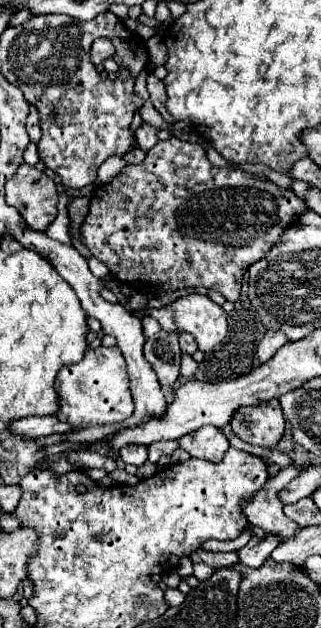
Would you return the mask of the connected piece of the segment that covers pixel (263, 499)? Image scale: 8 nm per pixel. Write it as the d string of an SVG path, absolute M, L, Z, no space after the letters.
M297 466L281 468L281 472L273 478L273 482L265 482L265 486L259 492L255 492L255 498L247 502L247 506L243 508L247 520L253 526L263 528L267 534L279 536L281 540L295 538L299 526L283 514L283 504L277 500L277 492L283 486L287 486L295 476L299 476L299 472L303 472L303 468Z

